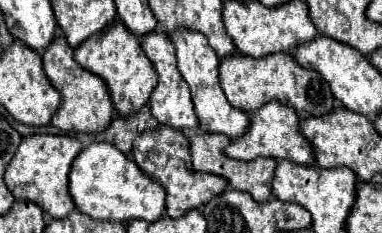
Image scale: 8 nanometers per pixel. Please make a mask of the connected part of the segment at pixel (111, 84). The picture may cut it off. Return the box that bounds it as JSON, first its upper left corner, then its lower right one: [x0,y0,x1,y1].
[74,22,158,116]

